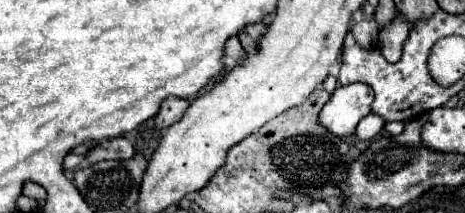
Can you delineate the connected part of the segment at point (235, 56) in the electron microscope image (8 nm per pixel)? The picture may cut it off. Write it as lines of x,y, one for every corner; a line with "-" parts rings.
236,36
236,38
228,38
228,42
226,42
226,52
224,52
224,70
231,70
234,67
234,64
236,64
236,60
238,60
238,62
242,60
242,46
240,46
238,36

